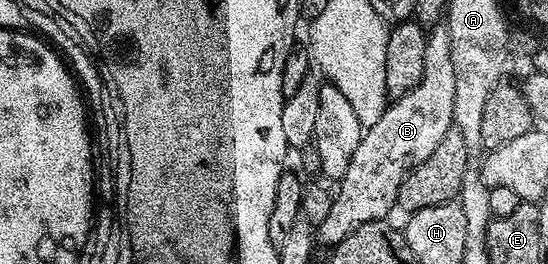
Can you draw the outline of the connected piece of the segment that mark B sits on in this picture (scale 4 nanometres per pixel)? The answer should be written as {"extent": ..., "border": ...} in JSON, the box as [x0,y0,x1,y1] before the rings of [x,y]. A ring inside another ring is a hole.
{"extent":[318,22,454,245],"border":[[[441,22],[431,25],[427,33],[422,82],[406,95],[395,97],[394,103],[384,109],[382,118],[366,129],[358,150],[354,150],[354,158],[350,158],[350,166],[346,166],[346,174],[338,182],[340,189],[335,189],[330,214],[318,227],[321,245],[338,245],[358,226],[384,220],[387,212],[397,207],[398,186],[402,186],[406,173],[416,164],[426,162],[453,127],[454,62],[450,62],[450,30],[447,23]]]}

